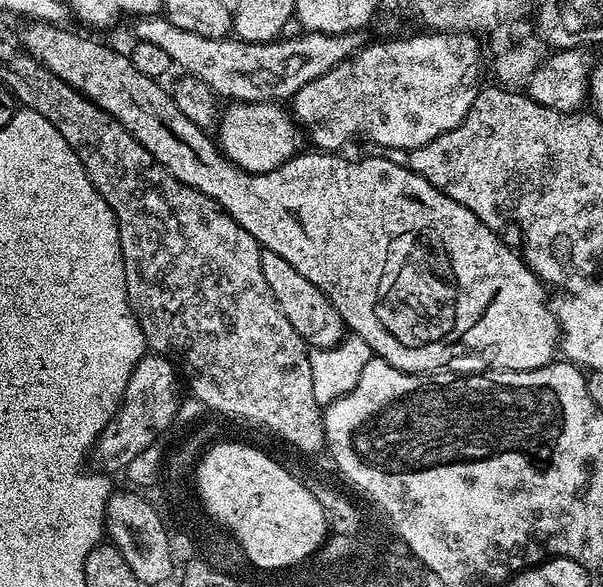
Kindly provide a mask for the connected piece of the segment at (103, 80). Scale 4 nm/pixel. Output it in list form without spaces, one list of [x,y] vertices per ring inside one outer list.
[[[30,21],[23,27],[26,28],[22,31],[20,43],[32,58],[43,63],[52,73],[56,73],[60,81],[72,85],[72,89],[76,89],[86,99],[91,99],[101,111],[120,121],[120,125],[124,125],[124,129],[128,129],[128,133],[132,133],[132,137],[136,137],[136,141],[140,141],[140,145],[144,145],[144,149],[148,149],[148,153],[152,153],[152,157],[156,157],[156,161],[160,161],[160,165],[164,165],[164,169],[168,169],[168,173],[176,177],[176,181],[216,201],[216,205],[220,205],[223,211],[227,211],[257,241],[259,247],[284,257],[284,261],[288,261],[288,265],[292,265],[292,269],[296,269],[300,277],[308,277],[308,281],[312,281],[316,289],[320,289],[330,298],[330,303],[340,313],[343,324],[353,334],[359,335],[370,347],[371,352],[388,365],[407,371],[410,375],[438,373],[446,369],[453,359],[460,358],[465,351],[487,351],[491,361],[494,362],[491,364],[500,371],[531,371],[555,362],[560,351],[558,318],[555,317],[548,302],[548,295],[546,299],[547,288],[542,280],[530,270],[525,258],[515,248],[506,244],[505,238],[500,237],[499,232],[484,225],[484,221],[480,221],[476,213],[452,201],[452,197],[448,197],[443,191],[424,181],[424,177],[411,171],[409,166],[402,164],[401,167],[396,160],[381,159],[378,155],[372,156],[371,159],[341,159],[343,156],[338,153],[323,153],[317,149],[310,149],[307,155],[297,153],[271,172],[242,171],[228,156],[223,155],[219,144],[213,138],[210,140],[206,136],[209,134],[203,128],[197,127],[195,123],[188,121],[188,117],[184,117],[184,113],[180,113],[180,105],[176,105],[173,94],[167,88],[165,91],[159,80],[144,77],[144,73],[140,73],[140,69],[132,65],[129,54],[122,52],[121,55],[120,52],[113,51],[112,48],[105,47],[94,39],[84,39],[72,31],[64,31],[66,29],[60,25]]]

